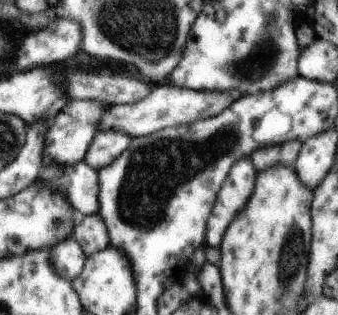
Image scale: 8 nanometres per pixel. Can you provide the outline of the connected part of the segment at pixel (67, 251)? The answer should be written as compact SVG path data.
M75 238L61 241L50 250L52 266L56 272L72 282L83 270L86 254Z

